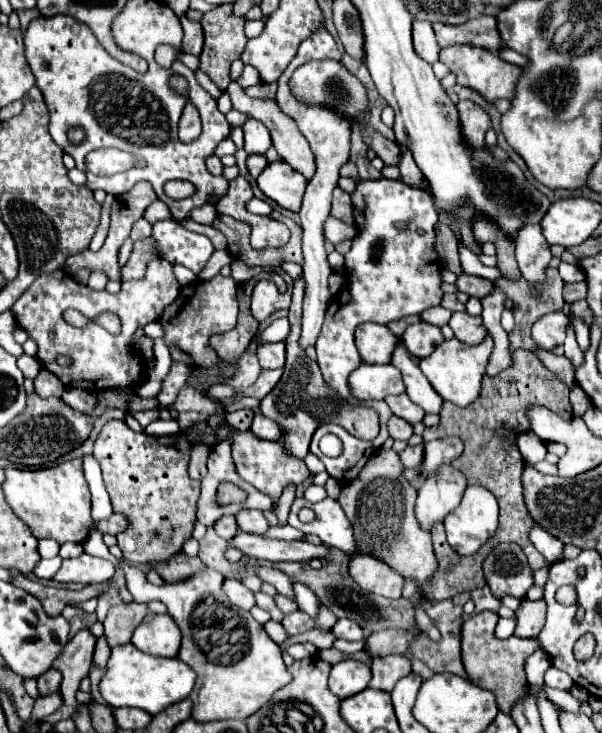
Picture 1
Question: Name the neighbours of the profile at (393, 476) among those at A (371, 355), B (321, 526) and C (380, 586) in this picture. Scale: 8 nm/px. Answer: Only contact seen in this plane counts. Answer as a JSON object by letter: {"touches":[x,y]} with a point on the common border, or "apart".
{"A":"apart","B":{"touches":[351,523]},"C":{"touches":[385,563]}}

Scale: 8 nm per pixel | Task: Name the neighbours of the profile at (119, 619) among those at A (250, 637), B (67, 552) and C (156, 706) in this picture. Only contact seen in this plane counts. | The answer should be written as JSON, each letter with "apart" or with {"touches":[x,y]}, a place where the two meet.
{"A":{"touches":[139,602]},"B":"apart","C":{"touches":[121,643]}}

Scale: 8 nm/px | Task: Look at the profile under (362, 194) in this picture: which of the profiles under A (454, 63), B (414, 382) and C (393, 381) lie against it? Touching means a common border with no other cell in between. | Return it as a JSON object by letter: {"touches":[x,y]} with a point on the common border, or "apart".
{"A":"apart","B":"apart","C":{"touches":[349,384]}}

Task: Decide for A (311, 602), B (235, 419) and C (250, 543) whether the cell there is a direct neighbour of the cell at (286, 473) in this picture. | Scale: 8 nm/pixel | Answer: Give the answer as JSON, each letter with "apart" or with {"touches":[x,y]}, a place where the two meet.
{"A":"apart","B":{"touches":[241,431]},"C":"apart"}

